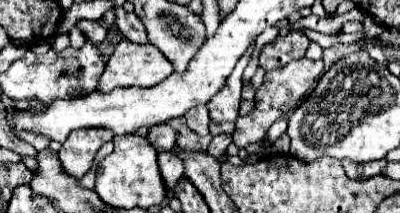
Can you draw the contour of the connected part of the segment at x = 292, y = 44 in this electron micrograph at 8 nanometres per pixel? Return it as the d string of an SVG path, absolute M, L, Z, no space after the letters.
M289 32L283 38L279 36L263 46L259 54L259 64L265 70L277 70L295 58L303 58L309 42L311 40L301 32Z

